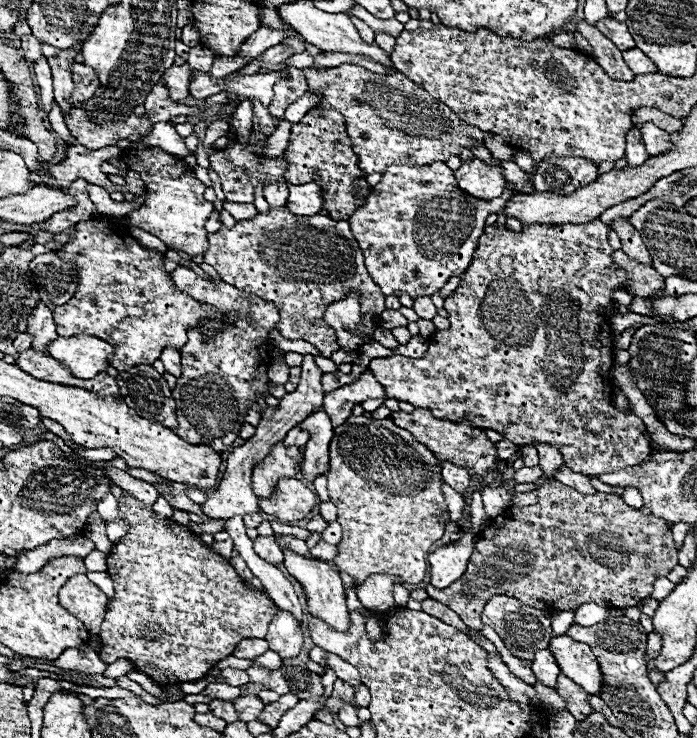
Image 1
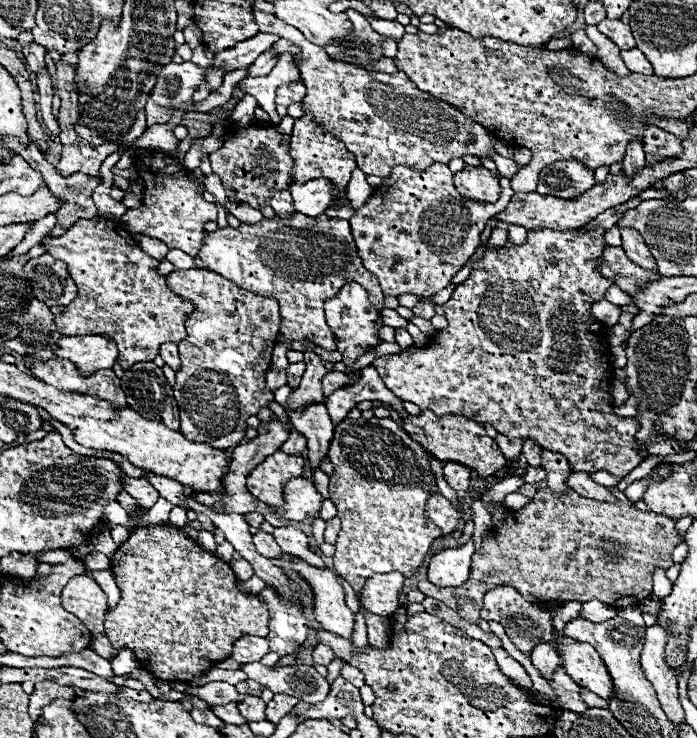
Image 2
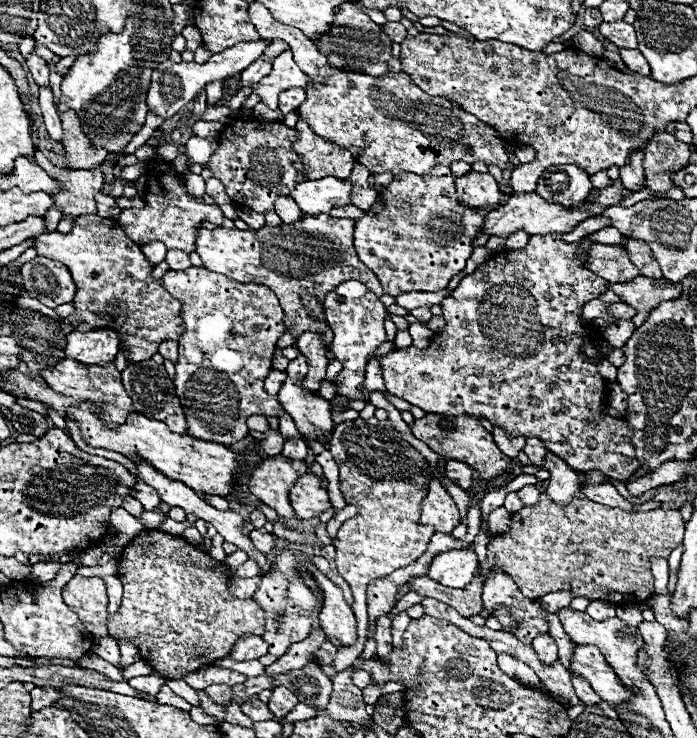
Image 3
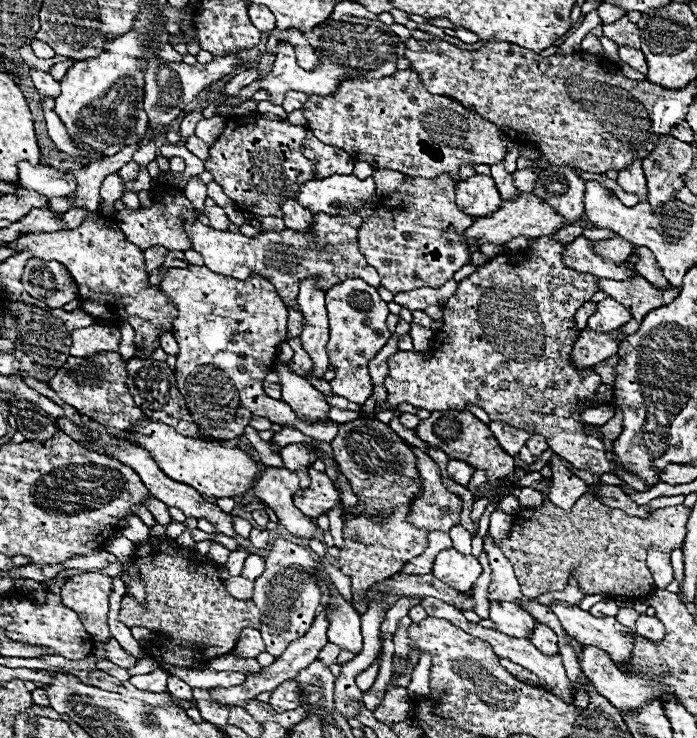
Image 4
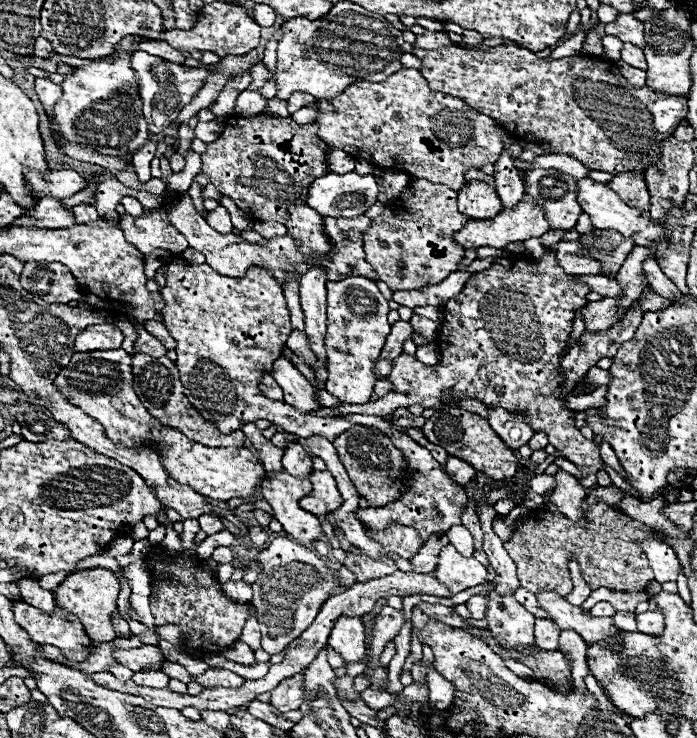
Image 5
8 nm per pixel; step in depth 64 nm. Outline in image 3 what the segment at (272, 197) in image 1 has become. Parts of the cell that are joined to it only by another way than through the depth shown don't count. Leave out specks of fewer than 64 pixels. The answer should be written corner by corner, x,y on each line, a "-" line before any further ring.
278,196
274,202
274,210
282,218
282,222
296,222
298,218
302,218
302,212
290,196

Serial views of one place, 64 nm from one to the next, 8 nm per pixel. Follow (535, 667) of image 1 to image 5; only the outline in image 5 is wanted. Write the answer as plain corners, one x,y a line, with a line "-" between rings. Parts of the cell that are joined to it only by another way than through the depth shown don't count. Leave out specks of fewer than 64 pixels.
536,620
536,646
540,650
558,650
558,636
560,636
560,628
552,622
552,620

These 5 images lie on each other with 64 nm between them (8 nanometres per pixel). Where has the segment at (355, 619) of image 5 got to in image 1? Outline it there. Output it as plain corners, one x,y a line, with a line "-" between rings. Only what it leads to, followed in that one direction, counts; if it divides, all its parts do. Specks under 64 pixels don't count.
284,546
284,566
292,578
296,578
306,594
306,604
312,614
318,614
324,622
328,622
334,630
346,630
348,626
348,608
346,608
346,596
344,586
340,580
340,574
326,562
316,560
312,562
308,556
298,556
294,550

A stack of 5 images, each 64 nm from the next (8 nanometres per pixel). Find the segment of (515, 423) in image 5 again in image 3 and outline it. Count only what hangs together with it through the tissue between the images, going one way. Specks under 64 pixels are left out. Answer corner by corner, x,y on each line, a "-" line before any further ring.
494,428
494,442
498,444
498,448
508,456
508,458
516,458
518,452
524,448
526,438
518,436
518,438
510,438
502,428

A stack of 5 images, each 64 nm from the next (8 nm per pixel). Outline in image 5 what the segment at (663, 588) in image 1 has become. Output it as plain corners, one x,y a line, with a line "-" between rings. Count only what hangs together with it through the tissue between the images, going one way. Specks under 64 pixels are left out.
646,540
646,542
640,542
640,546
648,556
650,568
654,570
654,580
660,584
674,582
680,572
680,562
672,554
672,548
658,540

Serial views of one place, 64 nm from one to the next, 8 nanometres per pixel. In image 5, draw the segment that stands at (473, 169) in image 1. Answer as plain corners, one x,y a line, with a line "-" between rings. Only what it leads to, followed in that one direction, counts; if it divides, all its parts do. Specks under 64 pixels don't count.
468,180
458,190
458,208
470,220
486,220
486,218
494,218
504,206
494,186
482,180

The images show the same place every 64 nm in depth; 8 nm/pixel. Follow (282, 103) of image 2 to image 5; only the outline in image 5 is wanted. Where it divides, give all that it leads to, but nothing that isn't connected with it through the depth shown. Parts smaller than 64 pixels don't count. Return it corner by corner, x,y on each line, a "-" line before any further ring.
294,92
290,98
288,98
288,112
296,112
308,104
314,102
314,96
310,94
302,94
302,92

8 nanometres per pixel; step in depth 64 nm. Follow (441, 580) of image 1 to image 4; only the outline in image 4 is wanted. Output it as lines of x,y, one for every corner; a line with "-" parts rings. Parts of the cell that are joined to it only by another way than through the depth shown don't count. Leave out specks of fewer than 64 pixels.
454,548
442,550
436,556
434,566
432,566
432,574
438,580
442,580
444,584
448,584
456,590
462,590
462,592
468,592
474,586
480,572
482,572
482,566
472,554
466,556

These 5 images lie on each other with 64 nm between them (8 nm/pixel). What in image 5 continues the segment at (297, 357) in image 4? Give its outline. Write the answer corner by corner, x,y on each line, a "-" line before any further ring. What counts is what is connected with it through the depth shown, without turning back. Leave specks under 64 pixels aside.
292,330
292,334
288,336
288,342
286,346
308,366
314,366
316,362
316,356
312,354
312,350
308,348
308,340
304,336
304,332
298,332
298,330

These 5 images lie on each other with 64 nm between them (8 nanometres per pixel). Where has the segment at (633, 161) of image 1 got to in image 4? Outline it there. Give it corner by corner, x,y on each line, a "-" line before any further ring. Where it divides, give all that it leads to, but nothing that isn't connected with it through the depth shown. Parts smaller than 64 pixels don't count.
634,160
626,170
620,170
616,182
622,186
622,190
638,194
640,200
648,200
648,196
646,196
646,178
642,174
642,162
640,160

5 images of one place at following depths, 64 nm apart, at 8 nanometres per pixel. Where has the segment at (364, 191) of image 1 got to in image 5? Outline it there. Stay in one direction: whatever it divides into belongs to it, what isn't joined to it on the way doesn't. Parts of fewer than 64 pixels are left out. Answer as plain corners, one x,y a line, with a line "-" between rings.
330,146
330,148
326,150
326,164
328,164
328,172
338,172
338,174
340,174
340,172
350,172
350,170
354,170
356,160
350,158
350,154
346,154
346,152

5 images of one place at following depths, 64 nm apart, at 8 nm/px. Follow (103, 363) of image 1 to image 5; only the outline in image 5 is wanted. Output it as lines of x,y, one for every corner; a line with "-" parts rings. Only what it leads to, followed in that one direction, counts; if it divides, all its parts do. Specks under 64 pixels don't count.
94,324
76,336
74,352
116,350
124,340
124,334
114,324

